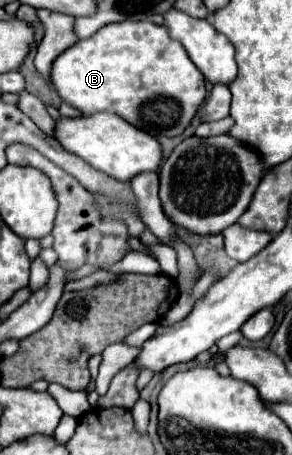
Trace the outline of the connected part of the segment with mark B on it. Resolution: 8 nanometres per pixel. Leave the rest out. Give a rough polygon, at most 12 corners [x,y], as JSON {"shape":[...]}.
{"shape":[[150,21],[110,23],[52,63],[64,103],[180,135],[204,75]]}

